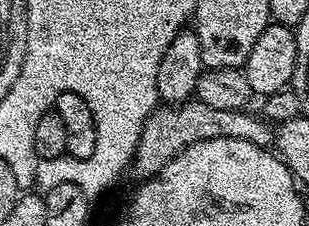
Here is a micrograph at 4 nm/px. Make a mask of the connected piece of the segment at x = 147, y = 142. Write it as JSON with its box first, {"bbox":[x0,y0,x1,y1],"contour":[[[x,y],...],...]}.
{"bbox":[133,98,273,178],"contour":[[[194,98],[174,106],[156,108],[150,118],[143,123],[139,145],[135,151],[133,172],[136,172],[139,178],[155,176],[174,156],[181,154],[189,146],[213,138],[237,138],[267,148],[273,140],[272,125],[258,115],[250,116],[249,113],[247,110],[241,112],[217,110],[213,106],[205,106],[205,102]]]}

